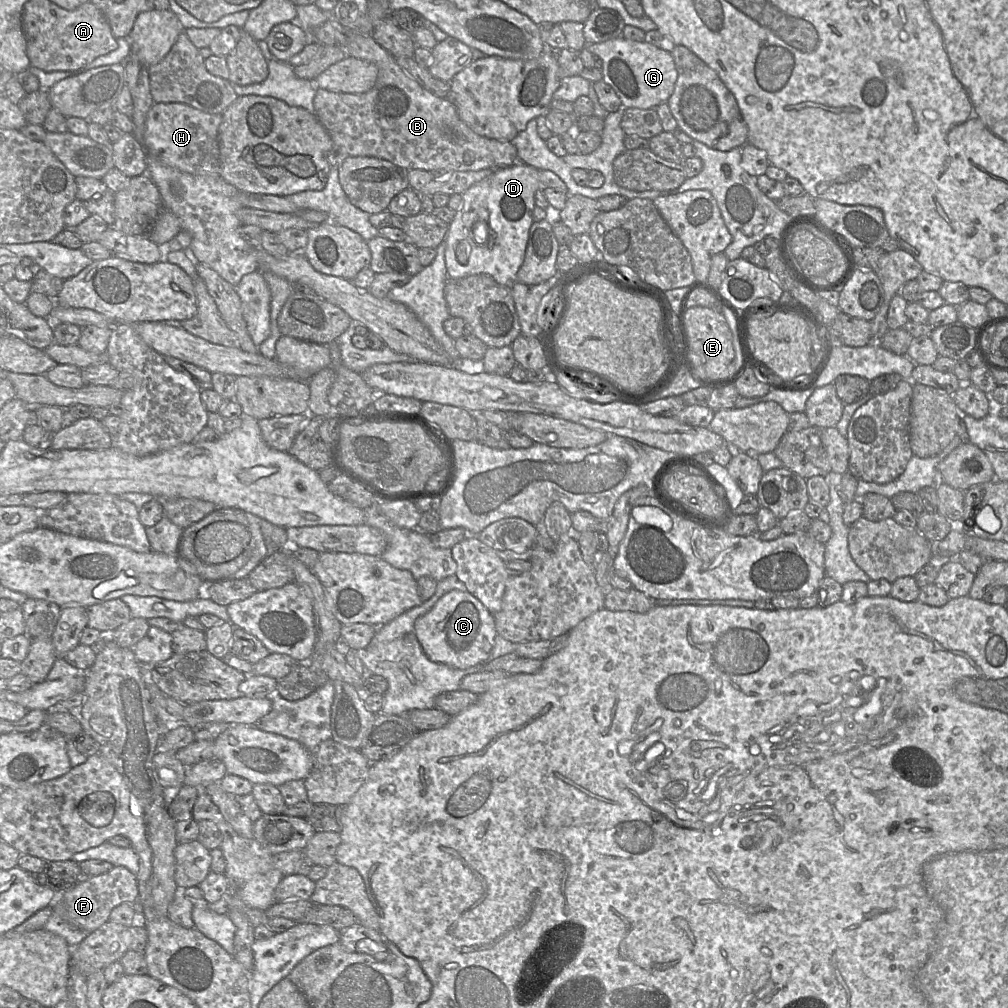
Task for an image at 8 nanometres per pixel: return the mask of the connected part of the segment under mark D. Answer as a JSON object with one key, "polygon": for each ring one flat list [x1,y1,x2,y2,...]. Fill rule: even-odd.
{"polygon":[[519,160,512,166,494,171,462,194,462,206,455,212,445,238,448,278,488,274,501,285,512,287,517,282,516,275,525,258,529,230,533,223,535,193,542,190,538,171],[478,221,488,224,488,241,483,245,476,244,473,239,472,227]]}

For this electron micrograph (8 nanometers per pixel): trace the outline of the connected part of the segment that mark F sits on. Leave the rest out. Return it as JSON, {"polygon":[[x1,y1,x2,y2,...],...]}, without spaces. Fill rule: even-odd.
{"polygon":[[114,866,107,873,82,878,75,886,58,895,53,912,60,915,71,926,92,933,109,921,112,910,122,903,138,901,139,892,136,875,123,866]]}

